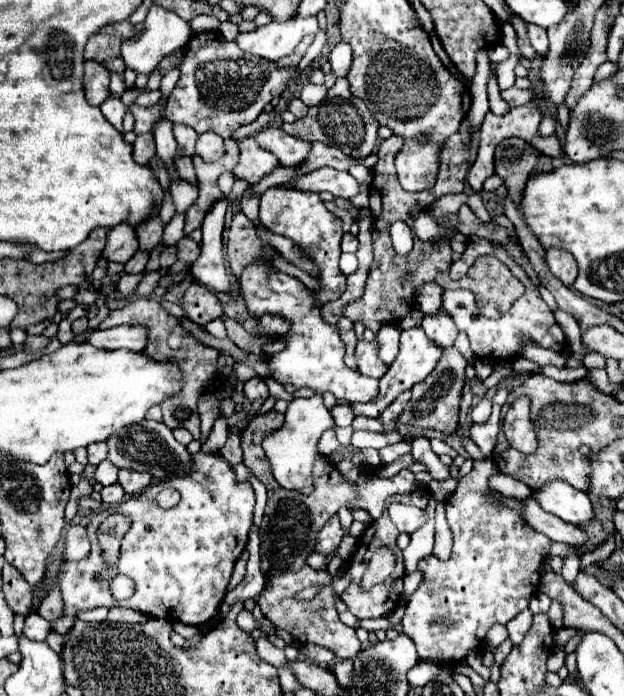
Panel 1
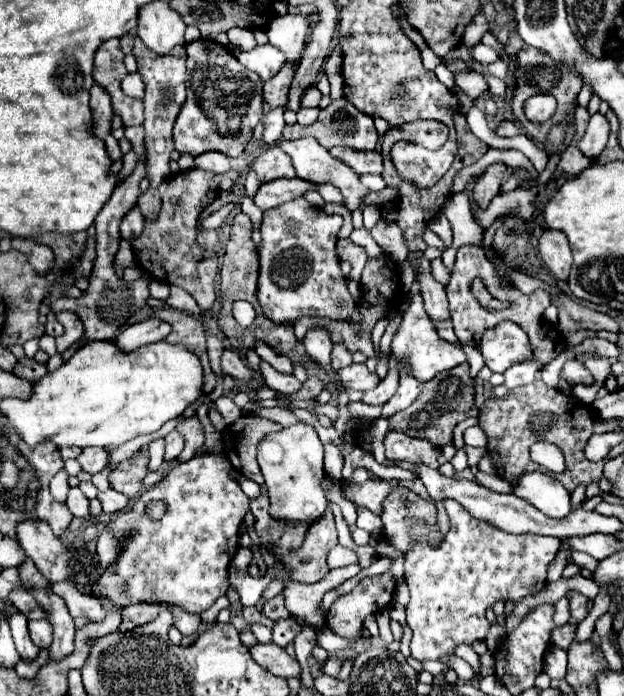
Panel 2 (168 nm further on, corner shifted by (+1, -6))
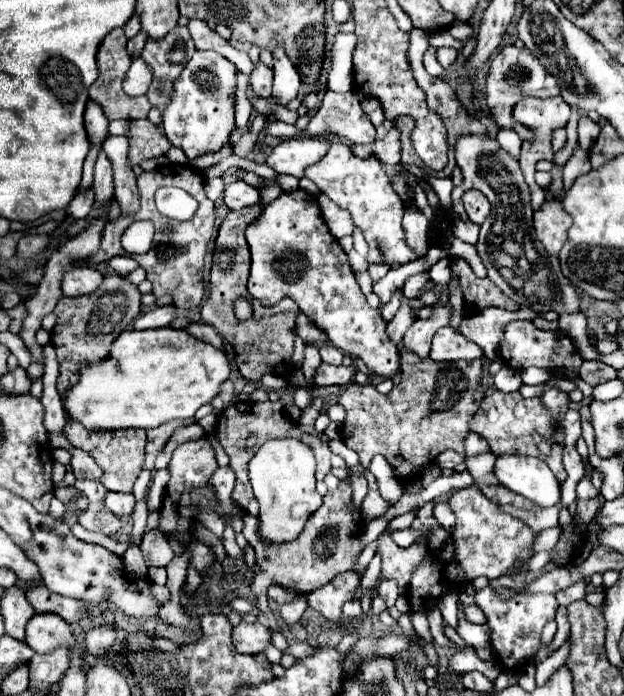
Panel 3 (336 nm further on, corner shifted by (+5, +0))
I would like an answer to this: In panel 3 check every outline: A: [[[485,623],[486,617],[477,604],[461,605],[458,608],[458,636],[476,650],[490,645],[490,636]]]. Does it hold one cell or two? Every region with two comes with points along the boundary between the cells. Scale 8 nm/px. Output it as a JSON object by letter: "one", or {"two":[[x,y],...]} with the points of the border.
{"A":{"two":[[464,606],[463,612],[467,619],[474,624],[484,625]]}}

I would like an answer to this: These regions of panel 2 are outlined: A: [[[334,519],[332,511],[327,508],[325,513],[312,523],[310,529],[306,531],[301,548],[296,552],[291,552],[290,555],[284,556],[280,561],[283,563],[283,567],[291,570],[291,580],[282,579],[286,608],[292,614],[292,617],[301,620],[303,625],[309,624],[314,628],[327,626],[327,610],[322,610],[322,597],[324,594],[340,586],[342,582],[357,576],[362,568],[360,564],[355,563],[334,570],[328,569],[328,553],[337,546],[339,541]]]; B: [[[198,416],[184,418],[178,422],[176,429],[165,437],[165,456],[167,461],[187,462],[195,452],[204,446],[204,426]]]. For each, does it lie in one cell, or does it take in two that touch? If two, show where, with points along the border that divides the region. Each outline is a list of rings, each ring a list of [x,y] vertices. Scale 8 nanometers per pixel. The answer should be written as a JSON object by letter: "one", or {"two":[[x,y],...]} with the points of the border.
{"A":{"two":[[329,570],[324,577],[311,583],[291,580]]},"B":{"two":[[175,430],[184,440],[183,448],[176,457],[176,461]]}}

